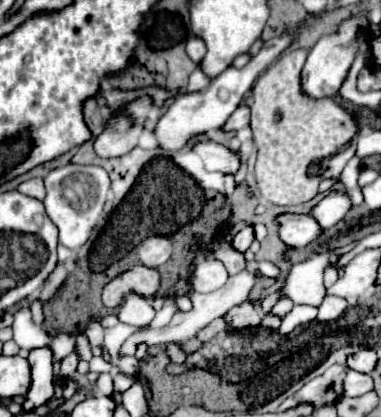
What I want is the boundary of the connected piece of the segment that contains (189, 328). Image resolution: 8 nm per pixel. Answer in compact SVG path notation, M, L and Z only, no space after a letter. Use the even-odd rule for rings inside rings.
M245 269L245 271L241 271L241 273L233 275L233 277L229 277L227 283L225 283L221 289L217 289L217 291L213 291L213 293L209 293L209 295L199 295L199 293L191 295L191 303L193 303L193 309L191 309L191 311L187 311L187 313L185 313L185 311L177 311L177 313L173 315L171 323L165 325L165 327L161 327L161 329L135 331L135 333L121 345L119 355L135 355L135 351L137 351L137 347L139 347L141 343L147 345L147 347L153 347L153 345L181 343L181 341L187 341L187 339L195 337L197 331L203 329L207 323L211 323L213 319L221 317L221 315L227 313L231 307L237 307L237 305L241 305L243 301L249 301L249 291L253 289L255 281L257 281L257 277Z

